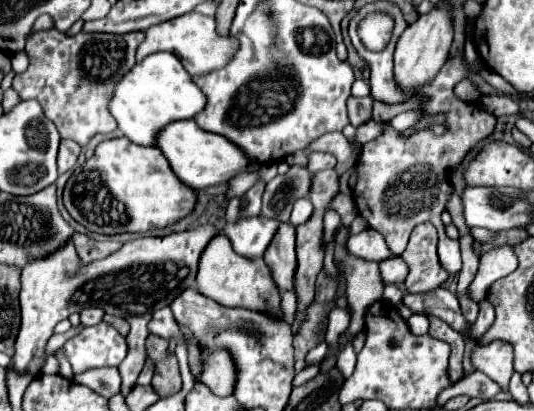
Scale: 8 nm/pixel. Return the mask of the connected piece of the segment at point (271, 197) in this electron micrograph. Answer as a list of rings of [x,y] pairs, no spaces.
[[[291,166],[287,174],[275,176],[263,192],[261,214],[279,222],[289,222],[291,206],[297,198],[307,196],[311,184],[311,172],[307,168]]]

